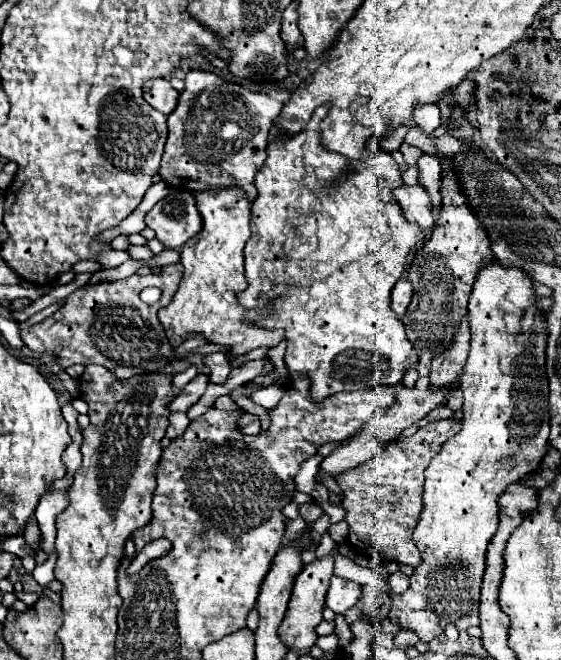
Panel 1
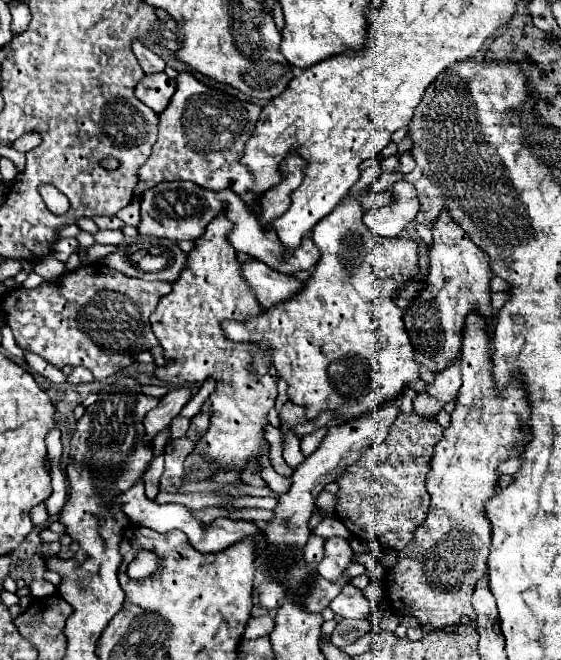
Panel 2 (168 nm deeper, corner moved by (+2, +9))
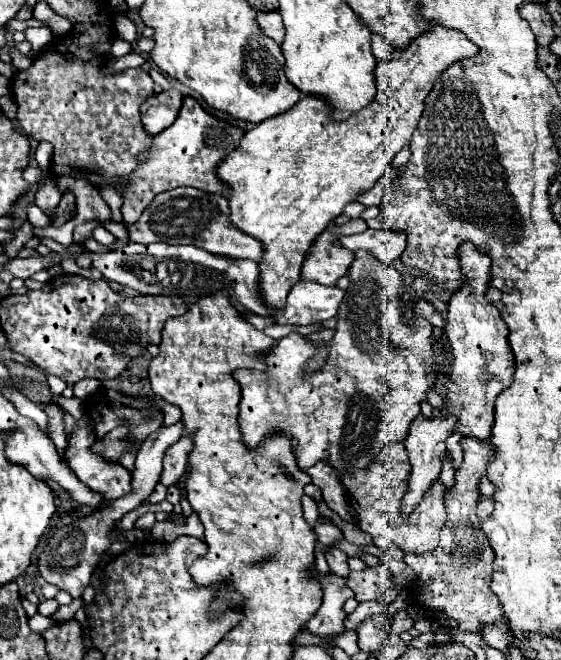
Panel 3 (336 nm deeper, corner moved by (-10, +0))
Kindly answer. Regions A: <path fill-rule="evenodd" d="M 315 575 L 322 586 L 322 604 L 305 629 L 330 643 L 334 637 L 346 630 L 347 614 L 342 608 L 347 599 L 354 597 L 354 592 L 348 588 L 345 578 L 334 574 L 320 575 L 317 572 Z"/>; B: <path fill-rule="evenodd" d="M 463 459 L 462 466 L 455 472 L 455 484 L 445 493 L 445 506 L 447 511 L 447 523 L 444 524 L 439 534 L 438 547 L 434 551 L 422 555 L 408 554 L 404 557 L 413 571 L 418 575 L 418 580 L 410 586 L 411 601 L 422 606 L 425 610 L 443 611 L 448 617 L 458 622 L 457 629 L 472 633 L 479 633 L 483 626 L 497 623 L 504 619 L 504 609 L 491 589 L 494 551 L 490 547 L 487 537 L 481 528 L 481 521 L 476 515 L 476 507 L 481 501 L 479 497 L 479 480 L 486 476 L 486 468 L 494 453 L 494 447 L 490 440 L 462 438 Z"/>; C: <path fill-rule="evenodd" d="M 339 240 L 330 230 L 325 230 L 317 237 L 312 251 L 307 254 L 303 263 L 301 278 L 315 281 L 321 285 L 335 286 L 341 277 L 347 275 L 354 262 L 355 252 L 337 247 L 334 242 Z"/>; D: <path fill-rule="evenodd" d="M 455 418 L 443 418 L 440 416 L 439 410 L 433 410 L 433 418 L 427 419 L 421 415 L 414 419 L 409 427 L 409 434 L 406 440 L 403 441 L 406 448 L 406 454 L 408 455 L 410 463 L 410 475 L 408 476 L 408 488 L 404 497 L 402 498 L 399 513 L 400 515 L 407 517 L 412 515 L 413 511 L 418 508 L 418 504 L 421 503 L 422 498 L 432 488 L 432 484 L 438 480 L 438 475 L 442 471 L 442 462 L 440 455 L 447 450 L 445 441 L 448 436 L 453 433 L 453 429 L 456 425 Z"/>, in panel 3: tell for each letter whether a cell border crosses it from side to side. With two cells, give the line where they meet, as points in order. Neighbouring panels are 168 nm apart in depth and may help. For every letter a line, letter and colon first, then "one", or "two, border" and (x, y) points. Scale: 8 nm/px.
A: one
B: one
C: one
D: one

